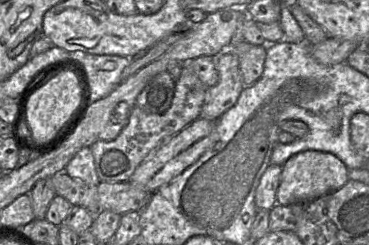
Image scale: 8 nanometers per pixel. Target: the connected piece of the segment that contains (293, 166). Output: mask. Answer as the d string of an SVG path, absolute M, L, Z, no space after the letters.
M304 151L295 154L282 165L276 204L286 206L308 202L336 191L349 181L348 172L344 163L331 153Z

